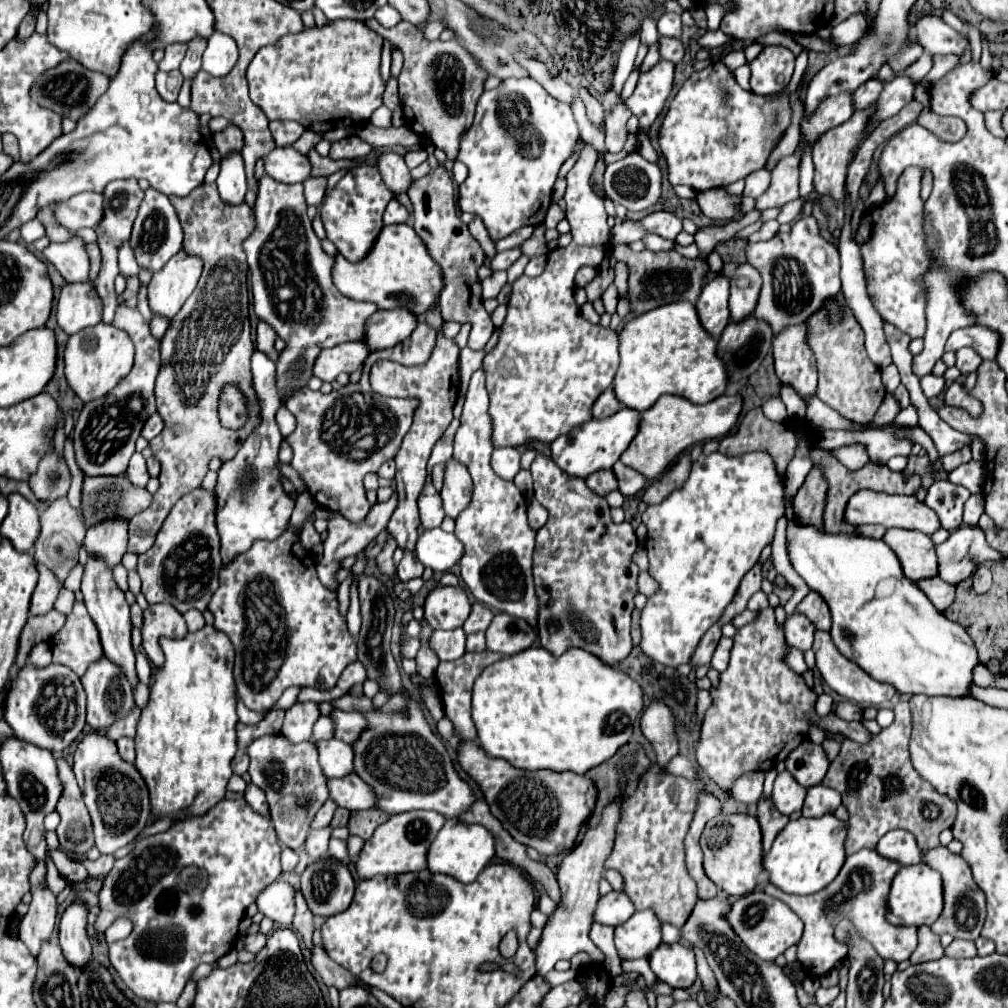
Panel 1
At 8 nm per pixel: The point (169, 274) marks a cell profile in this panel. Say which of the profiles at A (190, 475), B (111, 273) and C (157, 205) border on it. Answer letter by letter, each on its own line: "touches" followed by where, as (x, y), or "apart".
A: touches (196, 284)
B: apart
C: touches (167, 261)

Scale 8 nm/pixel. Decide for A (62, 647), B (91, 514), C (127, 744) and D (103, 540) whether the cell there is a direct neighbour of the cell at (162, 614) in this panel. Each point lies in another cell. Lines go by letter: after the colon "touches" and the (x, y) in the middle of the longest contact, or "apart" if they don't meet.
A: apart
B: apart
C: apart
D: apart

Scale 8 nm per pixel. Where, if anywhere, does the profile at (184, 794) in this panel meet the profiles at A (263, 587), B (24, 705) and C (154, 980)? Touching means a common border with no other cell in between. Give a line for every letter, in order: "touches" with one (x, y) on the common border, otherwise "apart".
A: touches (234, 656)
B: apart
C: touches (201, 816)

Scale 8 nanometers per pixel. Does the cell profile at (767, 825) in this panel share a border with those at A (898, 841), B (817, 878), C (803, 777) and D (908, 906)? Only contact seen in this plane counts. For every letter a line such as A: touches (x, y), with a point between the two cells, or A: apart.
A: apart
B: touches (782, 830)
C: apart
D: apart

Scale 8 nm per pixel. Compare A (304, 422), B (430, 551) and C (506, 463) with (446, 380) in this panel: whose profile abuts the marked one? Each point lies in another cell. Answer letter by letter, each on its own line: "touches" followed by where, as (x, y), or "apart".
A: touches (400, 397)
B: touches (415, 554)
C: apart

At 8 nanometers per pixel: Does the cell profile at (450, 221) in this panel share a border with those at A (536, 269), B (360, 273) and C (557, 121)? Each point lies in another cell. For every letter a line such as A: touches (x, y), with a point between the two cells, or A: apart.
A: apart
B: touches (429, 256)
C: touches (457, 197)

